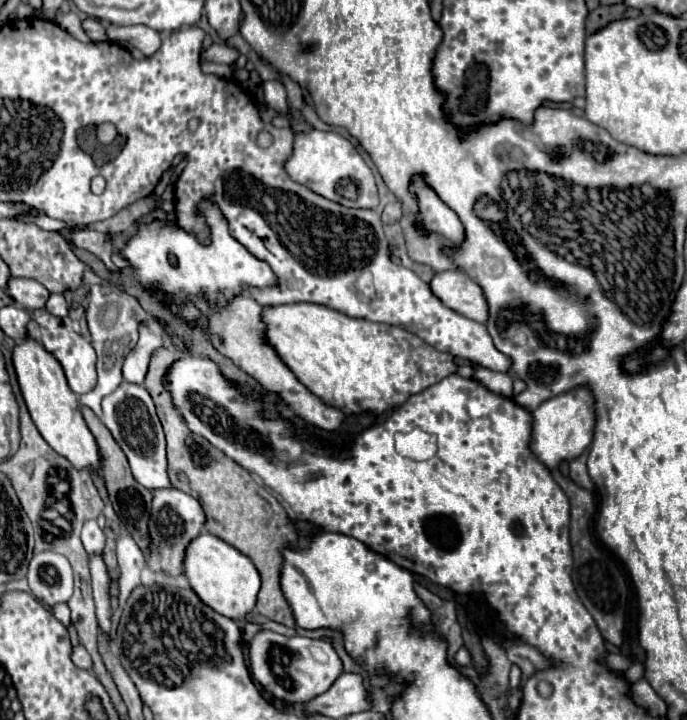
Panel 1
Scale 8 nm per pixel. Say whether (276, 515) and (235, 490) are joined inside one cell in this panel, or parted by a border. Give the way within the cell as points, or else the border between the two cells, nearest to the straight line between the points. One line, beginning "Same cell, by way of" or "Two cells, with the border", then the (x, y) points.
Same cell, by way of (256, 507)

